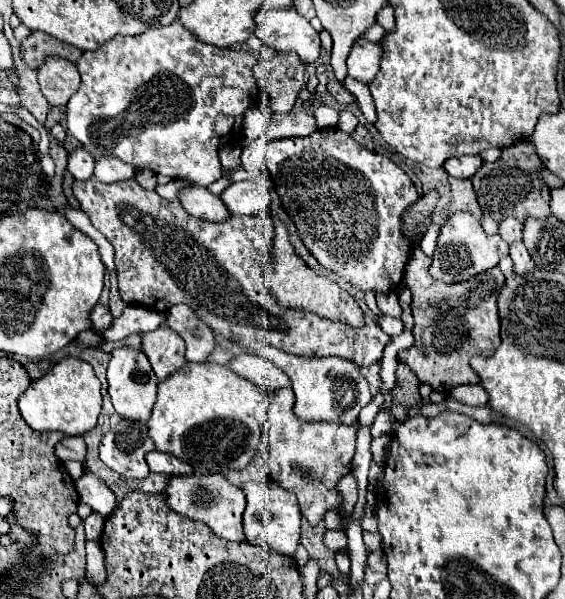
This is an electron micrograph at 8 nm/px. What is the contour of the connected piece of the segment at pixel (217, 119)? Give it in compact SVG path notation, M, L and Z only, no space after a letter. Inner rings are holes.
M179 22L149 28L137 36L117 34L101 48L85 50L77 60L81 86L67 102L67 130L95 158L115 156L137 170L151 170L207 188L223 176L217 158L221 136L227 136L233 128L241 130L243 114L257 94L255 76L251 76L255 60L253 54L243 50L199 44Z

